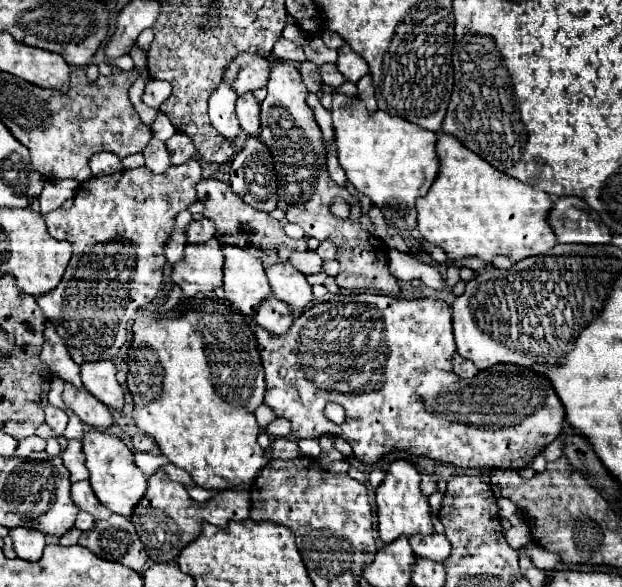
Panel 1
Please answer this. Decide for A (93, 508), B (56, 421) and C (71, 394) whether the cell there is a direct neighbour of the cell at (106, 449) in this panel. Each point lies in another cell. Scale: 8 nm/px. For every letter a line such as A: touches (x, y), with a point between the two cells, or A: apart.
A: touches (98, 498)
B: apart
C: touches (97, 429)

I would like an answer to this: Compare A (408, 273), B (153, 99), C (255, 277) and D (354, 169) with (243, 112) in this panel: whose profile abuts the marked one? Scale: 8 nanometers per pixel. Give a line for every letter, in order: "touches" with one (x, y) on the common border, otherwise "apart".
A: apart
B: apart
C: apart
D: apart

